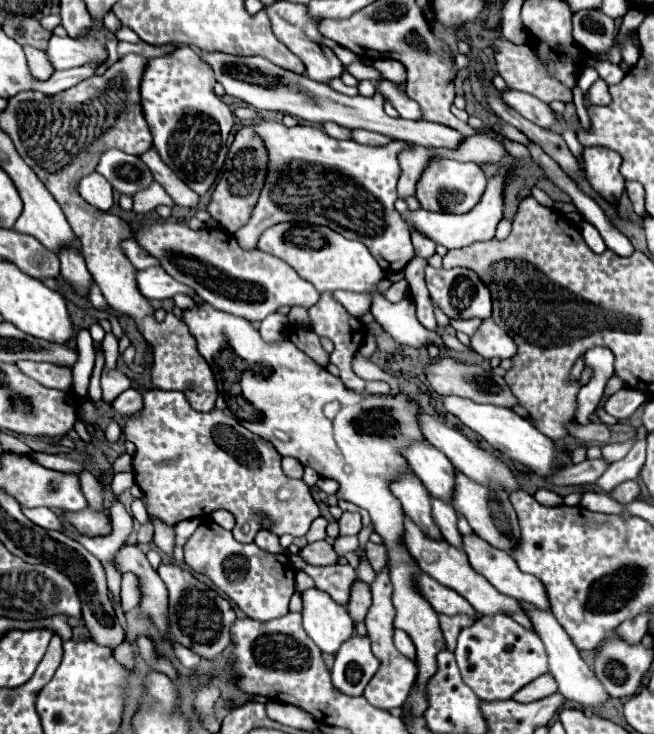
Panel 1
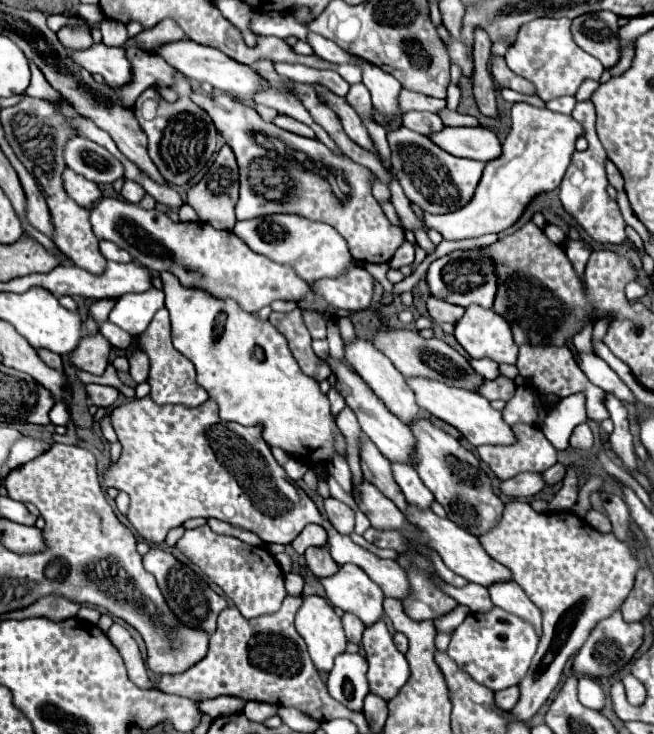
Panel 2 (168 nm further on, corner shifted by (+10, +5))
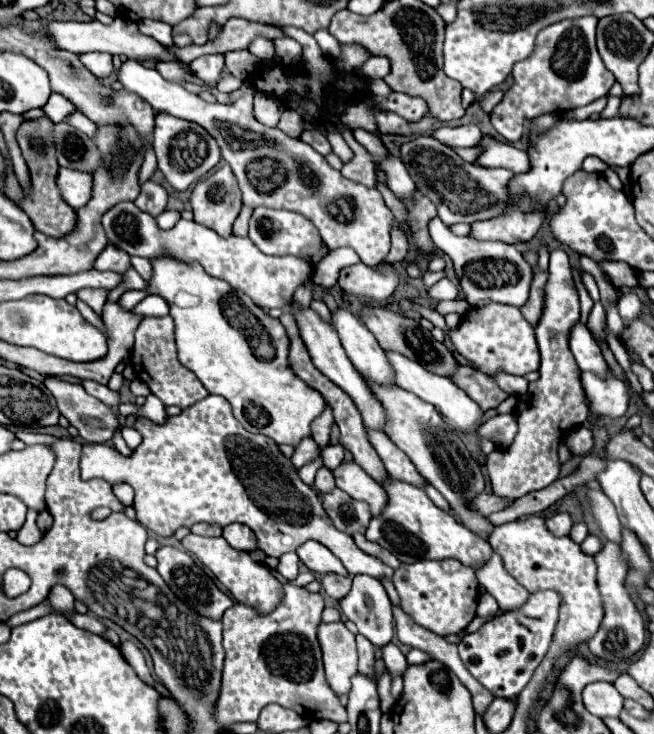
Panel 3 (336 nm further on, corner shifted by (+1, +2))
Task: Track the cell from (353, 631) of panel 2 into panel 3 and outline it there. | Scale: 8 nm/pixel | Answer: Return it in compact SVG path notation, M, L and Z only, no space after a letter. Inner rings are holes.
M357 634L357 648L359 648L359 674L377 682L377 678L375 678L375 646L365 636Z

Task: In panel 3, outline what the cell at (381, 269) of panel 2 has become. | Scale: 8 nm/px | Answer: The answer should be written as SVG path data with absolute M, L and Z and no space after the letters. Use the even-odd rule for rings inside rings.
M407 299L399 304L401 312L411 308L419 310L423 318L431 320L433 326L441 328L445 336L451 340L451 344L455 346L455 350L483 374L491 376L491 374L505 372L513 376L525 376L529 372L539 370L539 346L535 340L535 328L523 318L517 306L487 304L481 308L469 308L469 312L461 318L461 324L455 330L451 330L445 324L445 318L433 308L423 308Z

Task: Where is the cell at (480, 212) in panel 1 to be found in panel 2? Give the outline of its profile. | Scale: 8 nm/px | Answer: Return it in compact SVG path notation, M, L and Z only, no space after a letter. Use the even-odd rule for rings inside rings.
M514 103L512 131L502 145L502 157L486 163L478 189L470 199L470 205L464 205L462 209L444 215L424 213L424 225L428 229L436 229L446 241L470 239L508 229L522 215L524 207L534 195L552 191L560 185L574 153L574 143L582 133L584 131L580 123L576 123L572 115L538 109L528 103Z

